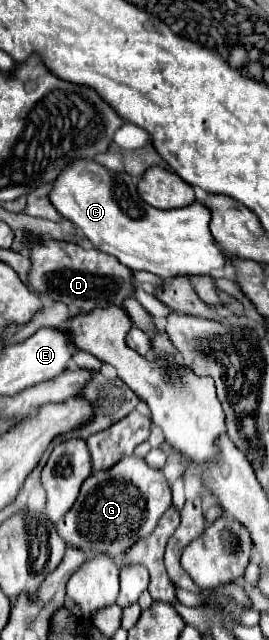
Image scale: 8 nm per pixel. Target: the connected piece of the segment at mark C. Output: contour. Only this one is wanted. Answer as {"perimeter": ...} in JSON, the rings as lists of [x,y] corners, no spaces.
{"perimeter":[[[95,160],[73,162],[53,180],[49,202],[75,224],[83,236],[101,252],[115,256],[129,270],[147,270],[163,280],[175,276],[209,274],[223,268],[227,258],[215,246],[209,232],[211,212],[193,202],[189,208],[159,210],[145,204],[127,172],[113,172]]]}

